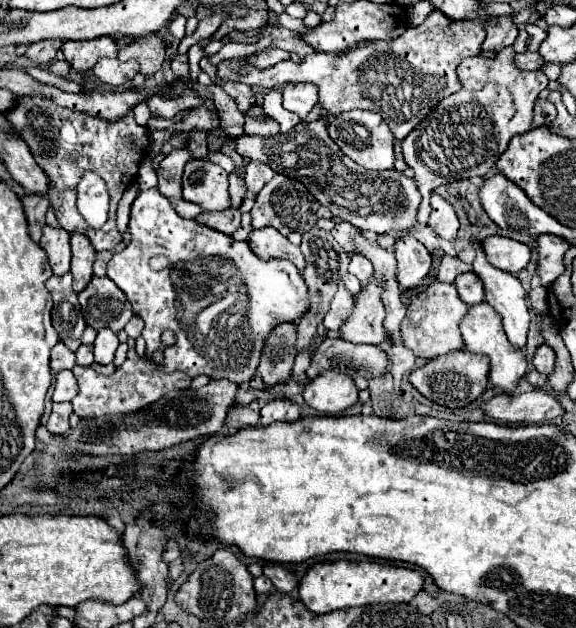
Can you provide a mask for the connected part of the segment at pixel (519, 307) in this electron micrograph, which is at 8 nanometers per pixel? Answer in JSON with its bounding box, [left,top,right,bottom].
[473,241,529,347]

